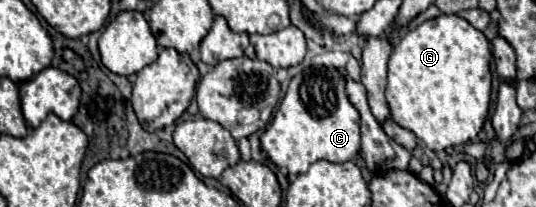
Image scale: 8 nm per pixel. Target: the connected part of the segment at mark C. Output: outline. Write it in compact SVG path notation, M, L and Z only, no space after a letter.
M314 67L298 73L270 123L260 137L268 159L290 175L306 173L316 161L346 163L360 153L360 115L344 93L344 77L336 69Z

